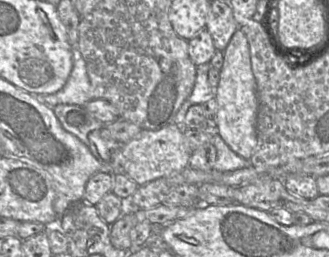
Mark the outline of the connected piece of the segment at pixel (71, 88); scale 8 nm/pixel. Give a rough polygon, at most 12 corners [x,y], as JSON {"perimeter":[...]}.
{"perimeter":[[73,46],[73,68],[62,89],[40,102],[84,106],[94,99],[86,63]]}

